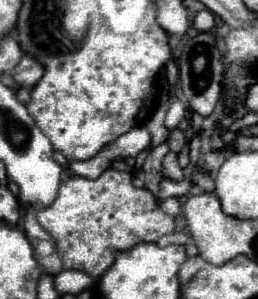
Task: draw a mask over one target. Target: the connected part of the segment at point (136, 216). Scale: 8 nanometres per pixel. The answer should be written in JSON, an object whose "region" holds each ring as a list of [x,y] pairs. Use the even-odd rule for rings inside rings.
{"region":[[[106,169],[98,179],[84,179],[78,175],[66,179],[60,185],[58,197],[50,207],[36,207],[36,219],[56,241],[56,251],[62,259],[62,267],[88,273],[94,279],[100,279],[102,273],[112,265],[116,249],[124,251],[134,247],[136,243],[156,242],[164,233],[174,231],[174,219],[160,211],[156,197],[148,189],[134,187],[130,173],[116,169]]]}

